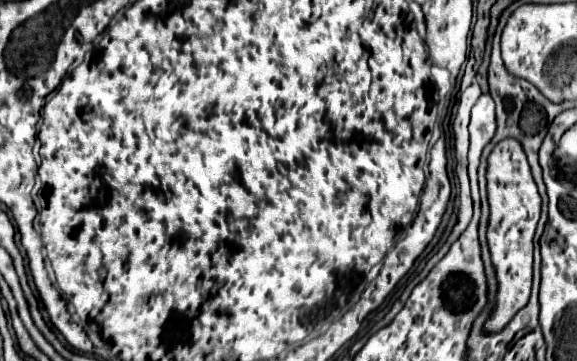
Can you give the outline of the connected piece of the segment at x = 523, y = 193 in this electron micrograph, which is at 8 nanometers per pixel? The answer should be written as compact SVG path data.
M516 139L500 141L488 157L488 245L498 277L498 301L492 319L486 321L488 331L500 331L508 319L528 303L532 287L532 237L540 217L540 195L530 173L526 155Z

